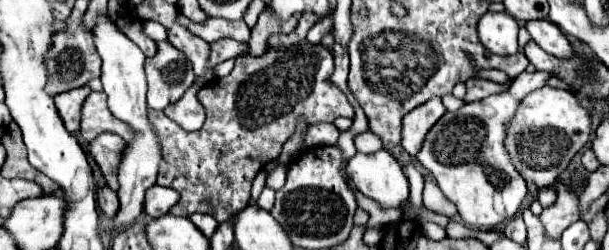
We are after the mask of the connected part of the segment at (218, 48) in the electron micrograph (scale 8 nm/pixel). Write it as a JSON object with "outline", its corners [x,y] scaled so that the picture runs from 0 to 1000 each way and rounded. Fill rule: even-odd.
{"outline":[[[361,156],[355,172],[348,172],[348,212],[345,212],[345,276],[342,292],[332,308],[338,324],[351,316],[351,268],[371,236],[388,236],[394,220],[401,220],[407,204],[407,172],[394,172],[388,156]]]}

